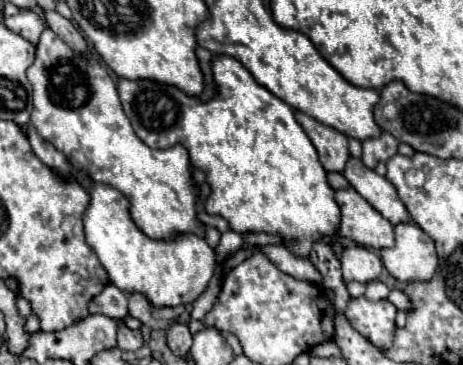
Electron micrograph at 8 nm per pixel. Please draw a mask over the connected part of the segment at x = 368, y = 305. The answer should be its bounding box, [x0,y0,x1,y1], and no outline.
[346,296,396,348]

